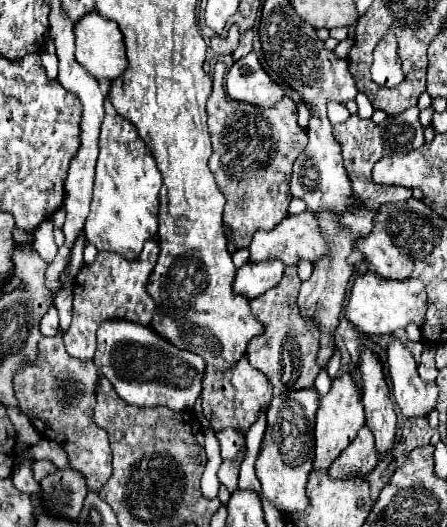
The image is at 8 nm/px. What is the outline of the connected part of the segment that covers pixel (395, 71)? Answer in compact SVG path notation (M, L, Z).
M389 33L377 43L373 51L371 79L381 87L397 87L403 77L401 59L397 55L397 39L393 37L393 33Z

